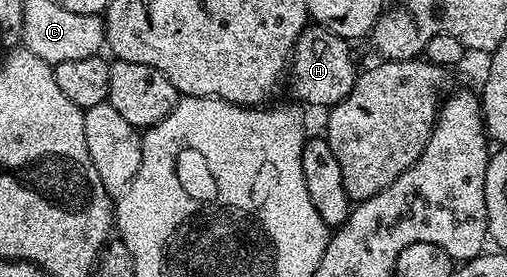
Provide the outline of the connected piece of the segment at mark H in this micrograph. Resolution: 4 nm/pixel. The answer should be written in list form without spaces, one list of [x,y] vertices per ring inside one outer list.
[[[318,24],[308,25],[301,32],[289,63],[291,94],[307,106],[330,108],[345,100],[356,80],[355,58],[351,55],[352,43],[348,39],[329,32]]]

